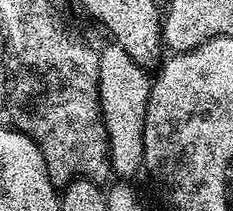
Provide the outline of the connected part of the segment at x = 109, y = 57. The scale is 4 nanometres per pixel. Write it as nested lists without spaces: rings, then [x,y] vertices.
[[[116,42],[100,51],[100,107],[108,129],[108,148],[112,154],[112,170],[121,180],[141,174],[144,165],[145,123],[152,97],[153,80],[149,72]]]

